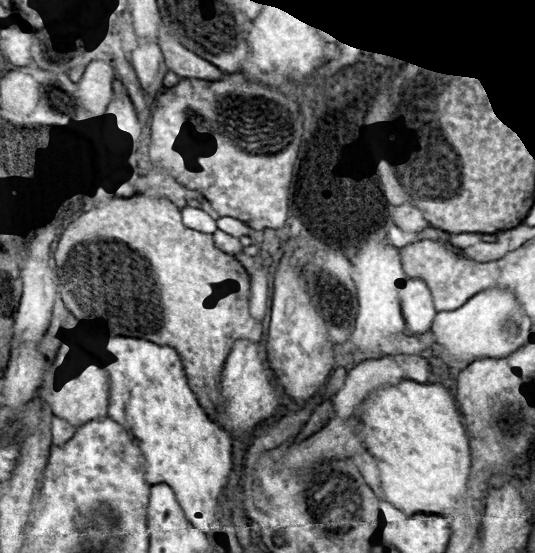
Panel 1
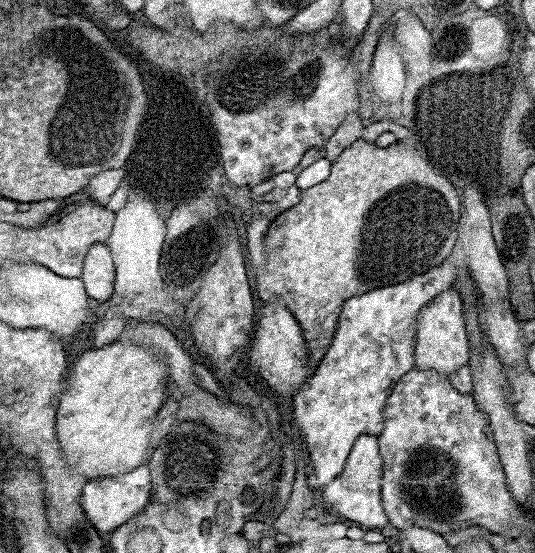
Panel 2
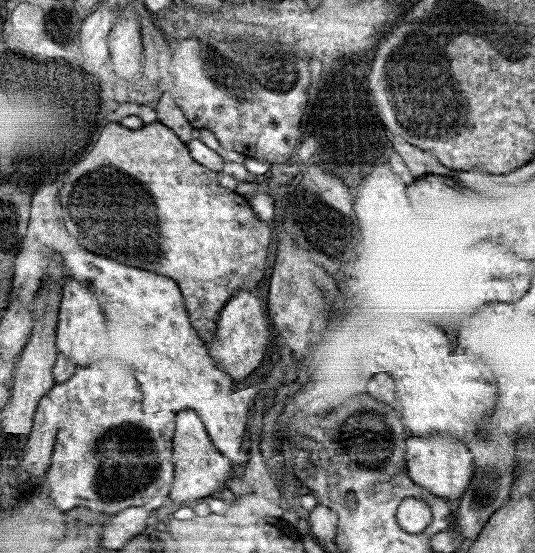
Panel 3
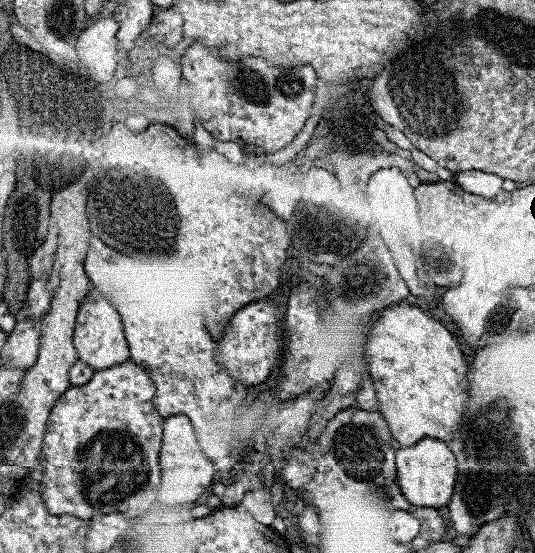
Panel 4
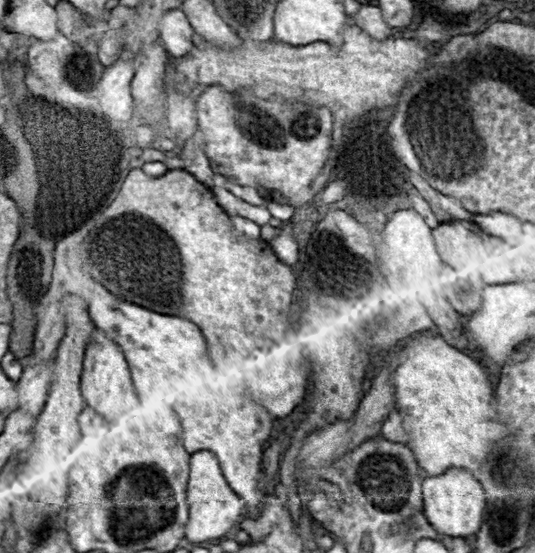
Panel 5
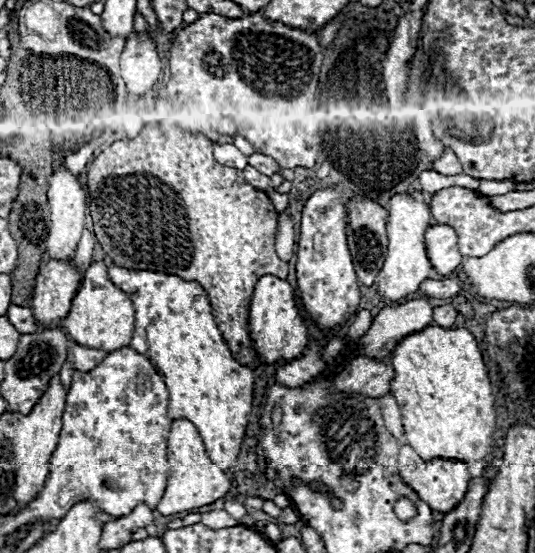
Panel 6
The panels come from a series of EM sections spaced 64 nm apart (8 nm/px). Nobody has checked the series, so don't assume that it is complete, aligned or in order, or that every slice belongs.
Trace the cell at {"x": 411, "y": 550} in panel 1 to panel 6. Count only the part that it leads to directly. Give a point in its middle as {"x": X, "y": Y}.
{"x": 442, "y": 484}

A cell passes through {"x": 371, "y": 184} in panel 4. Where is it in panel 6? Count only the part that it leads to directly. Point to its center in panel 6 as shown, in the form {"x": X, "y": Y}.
{"x": 407, "y": 265}

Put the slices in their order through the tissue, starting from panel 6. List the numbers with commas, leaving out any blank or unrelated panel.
6, 1, 2, 3, 5, 4

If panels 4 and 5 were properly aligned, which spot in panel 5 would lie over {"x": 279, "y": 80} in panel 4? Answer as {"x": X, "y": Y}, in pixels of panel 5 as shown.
{"x": 295, "y": 124}

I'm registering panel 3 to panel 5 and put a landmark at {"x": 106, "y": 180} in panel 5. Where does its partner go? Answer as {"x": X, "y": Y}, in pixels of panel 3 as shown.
{"x": 82, "y": 134}

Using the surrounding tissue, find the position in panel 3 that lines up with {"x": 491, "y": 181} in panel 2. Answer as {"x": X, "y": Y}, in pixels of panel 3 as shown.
{"x": 28, "y": 168}

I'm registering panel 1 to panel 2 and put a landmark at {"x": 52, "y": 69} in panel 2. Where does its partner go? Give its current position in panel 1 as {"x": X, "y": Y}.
{"x": 453, "y": 101}

